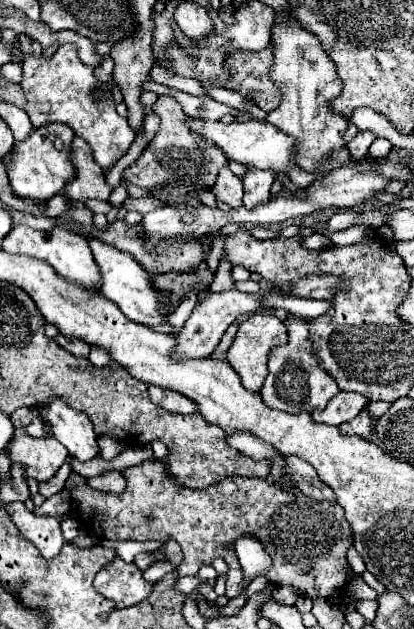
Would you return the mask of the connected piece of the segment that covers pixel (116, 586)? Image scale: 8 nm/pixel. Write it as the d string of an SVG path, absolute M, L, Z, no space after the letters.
M115 557L109 565L105 565L93 581L93 587L107 599L115 601L117 609L125 609L129 605L137 605L149 595L153 583L143 579L143 573L123 559Z

